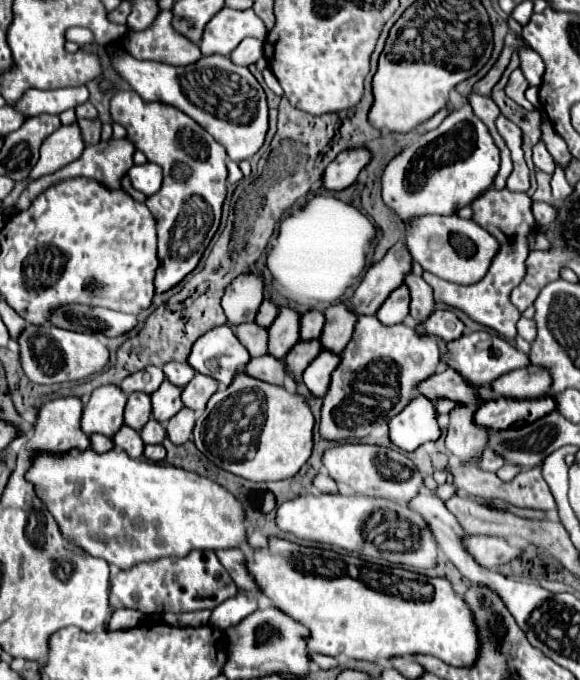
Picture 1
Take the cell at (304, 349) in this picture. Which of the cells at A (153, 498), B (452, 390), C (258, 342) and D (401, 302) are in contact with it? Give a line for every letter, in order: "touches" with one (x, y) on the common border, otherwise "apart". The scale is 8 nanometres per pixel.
A: apart
B: apart
C: apart
D: apart

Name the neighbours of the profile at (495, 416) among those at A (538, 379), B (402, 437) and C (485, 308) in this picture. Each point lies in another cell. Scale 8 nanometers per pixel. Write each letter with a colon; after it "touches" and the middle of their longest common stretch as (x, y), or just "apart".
A: touches (523, 398)
B: apart
C: apart

